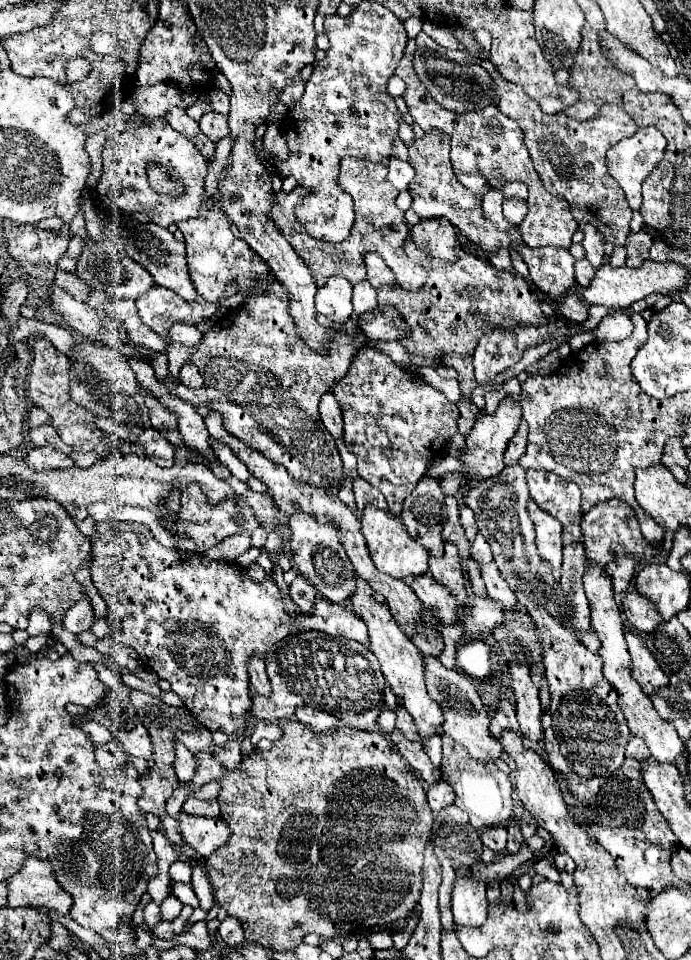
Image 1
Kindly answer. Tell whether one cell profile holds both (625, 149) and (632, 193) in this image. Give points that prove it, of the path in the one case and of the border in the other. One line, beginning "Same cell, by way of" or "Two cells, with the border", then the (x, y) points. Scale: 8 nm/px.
Same cell, by way of (626, 171)

